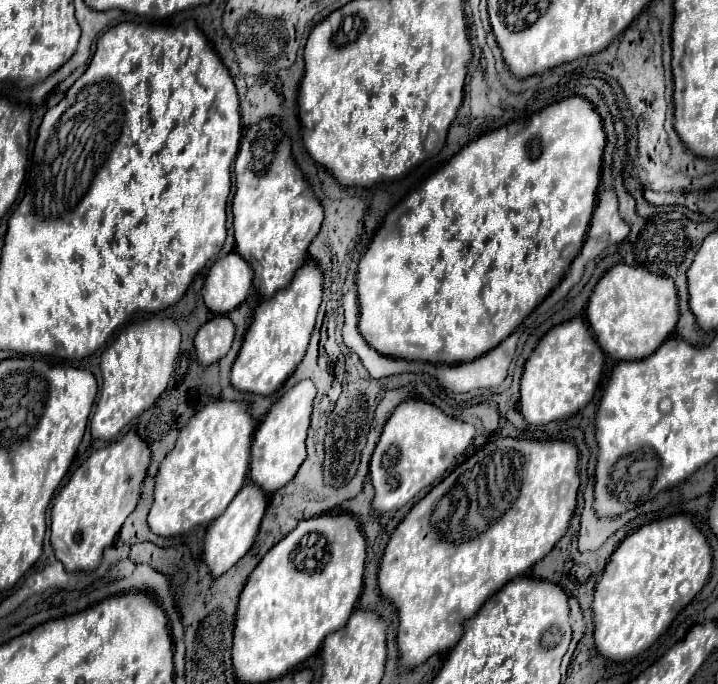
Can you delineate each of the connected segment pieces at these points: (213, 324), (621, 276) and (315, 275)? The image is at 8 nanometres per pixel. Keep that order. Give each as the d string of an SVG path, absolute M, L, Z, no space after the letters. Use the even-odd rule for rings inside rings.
M215 316L205 322L195 336L195 352L197 360L203 366L209 366L221 360L235 340L235 324L227 316Z
M617 264L597 282L587 304L587 320L609 358L615 362L643 360L675 332L679 322L675 284L671 278L657 276L645 268Z
M309 260L295 272L291 284L285 290L279 290L279 294L263 300L257 306L253 322L247 330L247 336L231 370L233 388L241 392L269 396L279 390L283 382L295 372L297 364L305 356L315 326L315 316L321 304L323 276L323 268L317 262Z

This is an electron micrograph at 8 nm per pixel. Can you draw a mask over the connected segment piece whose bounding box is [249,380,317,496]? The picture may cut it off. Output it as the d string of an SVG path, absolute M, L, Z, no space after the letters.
M301 380L297 382L291 390L287 390L267 412L267 416L261 420L253 446L251 446L251 470L249 476L251 480L265 490L265 494L277 492L281 486L285 486L299 470L299 466L305 462L305 438L311 422L311 412L313 412L313 402L315 402L315 384L311 380Z

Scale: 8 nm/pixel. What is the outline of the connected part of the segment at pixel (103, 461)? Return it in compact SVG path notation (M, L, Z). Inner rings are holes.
M129 430L117 442L111 442L109 446L93 452L71 474L69 482L59 490L59 494L55 496L53 506L51 506L51 546L53 546L53 552L57 556L57 560L63 562L67 572L95 570L99 566L103 550L113 544L113 540L119 534L123 522L137 508L137 504L141 500L141 492L143 492L143 484L145 484L145 478L147 478L149 464L151 464L149 446L133 430ZM61 540L67 546L67 550L61 550Z

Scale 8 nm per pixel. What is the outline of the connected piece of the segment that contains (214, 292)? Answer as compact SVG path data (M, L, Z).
M237 252L217 260L207 274L203 300L215 314L227 314L243 304L253 286L253 268Z

